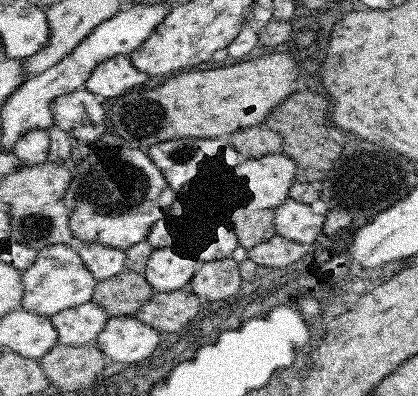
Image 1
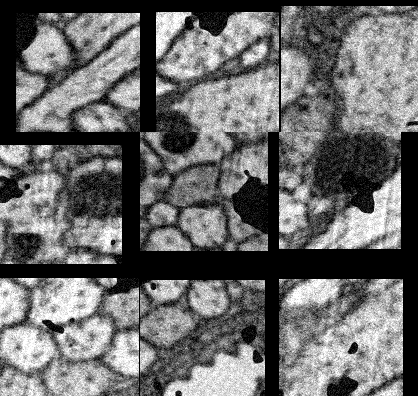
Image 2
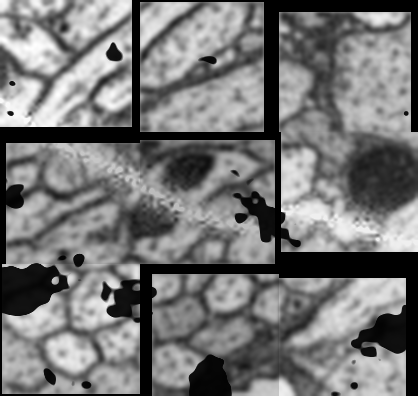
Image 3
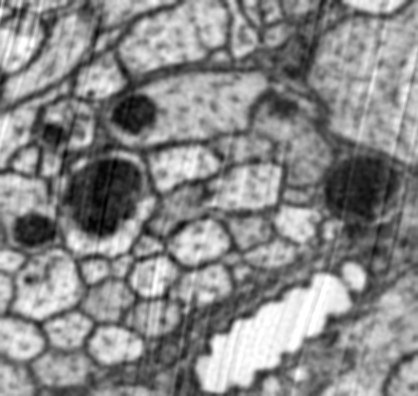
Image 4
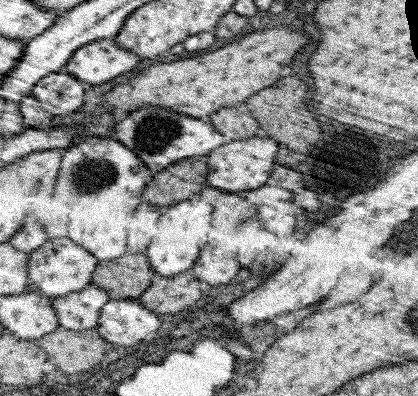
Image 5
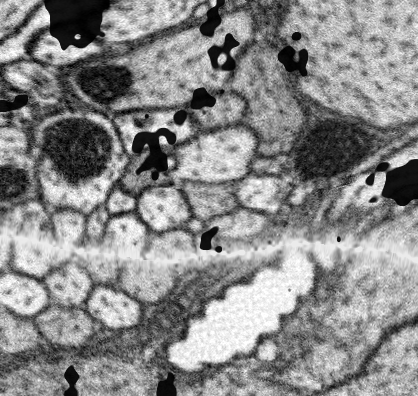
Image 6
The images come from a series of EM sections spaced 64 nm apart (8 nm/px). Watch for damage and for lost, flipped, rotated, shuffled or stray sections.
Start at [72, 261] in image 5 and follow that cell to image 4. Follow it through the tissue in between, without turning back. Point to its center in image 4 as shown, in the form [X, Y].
[52, 284]

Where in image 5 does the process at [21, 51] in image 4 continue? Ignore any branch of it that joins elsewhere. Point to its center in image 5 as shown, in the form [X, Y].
[7, 11]

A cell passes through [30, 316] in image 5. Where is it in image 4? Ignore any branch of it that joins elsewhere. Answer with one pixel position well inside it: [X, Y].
[19, 341]

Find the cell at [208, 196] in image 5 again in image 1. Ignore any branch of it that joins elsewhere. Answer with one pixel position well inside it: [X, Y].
[254, 227]

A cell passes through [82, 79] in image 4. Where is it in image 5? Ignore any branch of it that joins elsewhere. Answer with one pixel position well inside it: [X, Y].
[102, 62]

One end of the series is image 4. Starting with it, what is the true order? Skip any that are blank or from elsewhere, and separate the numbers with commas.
4, 6, 1, 2, 3, 5

